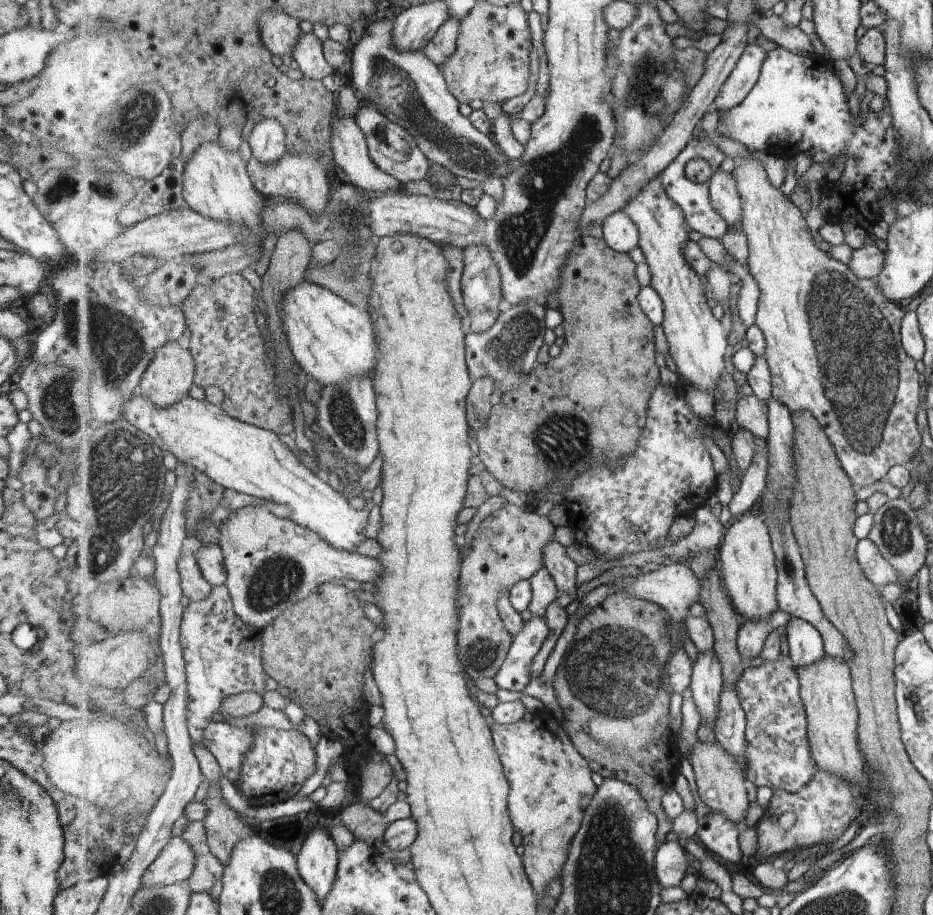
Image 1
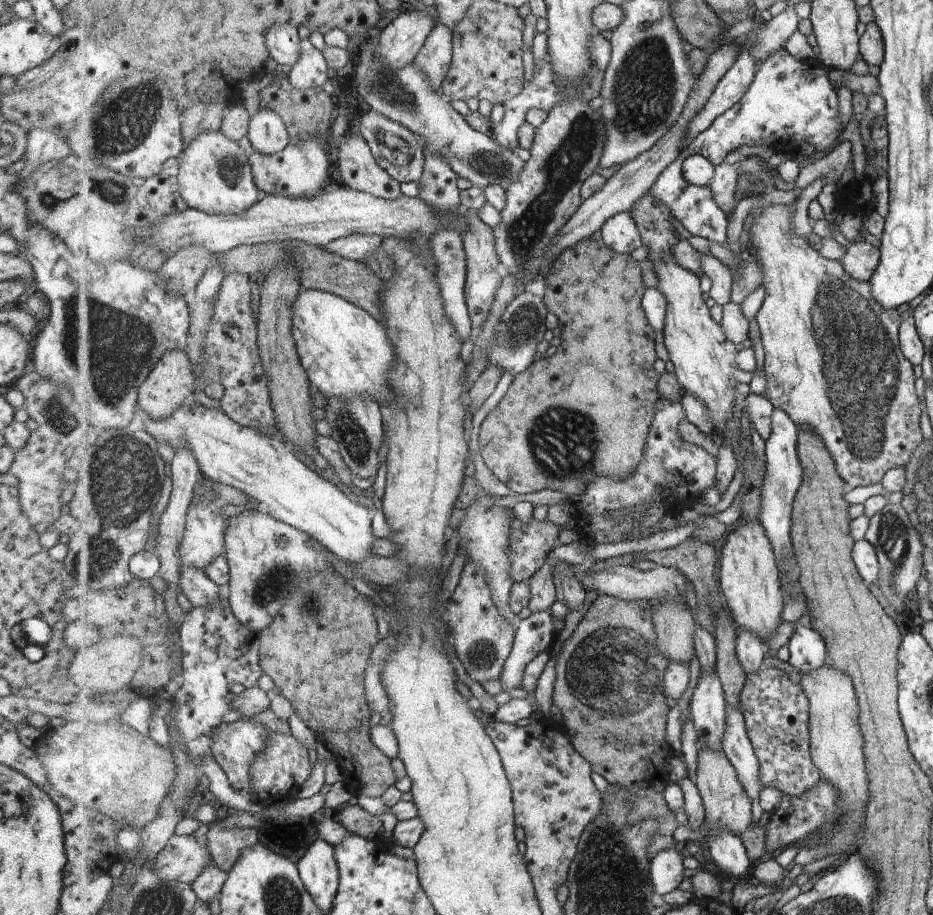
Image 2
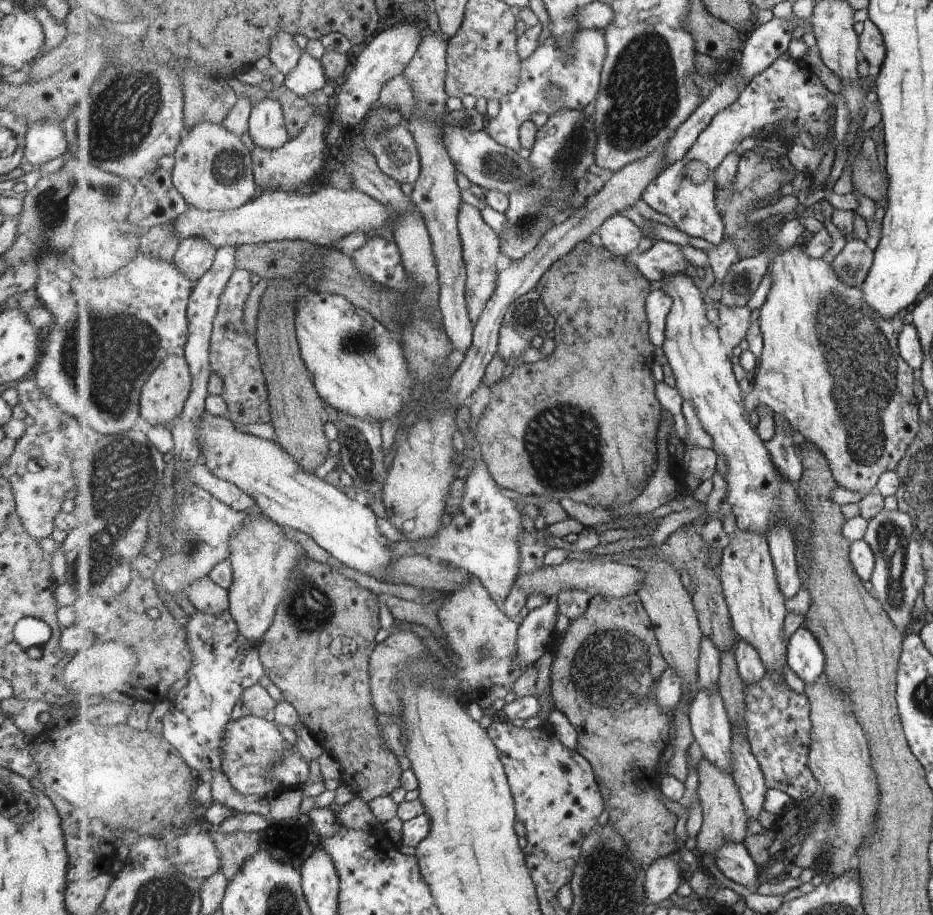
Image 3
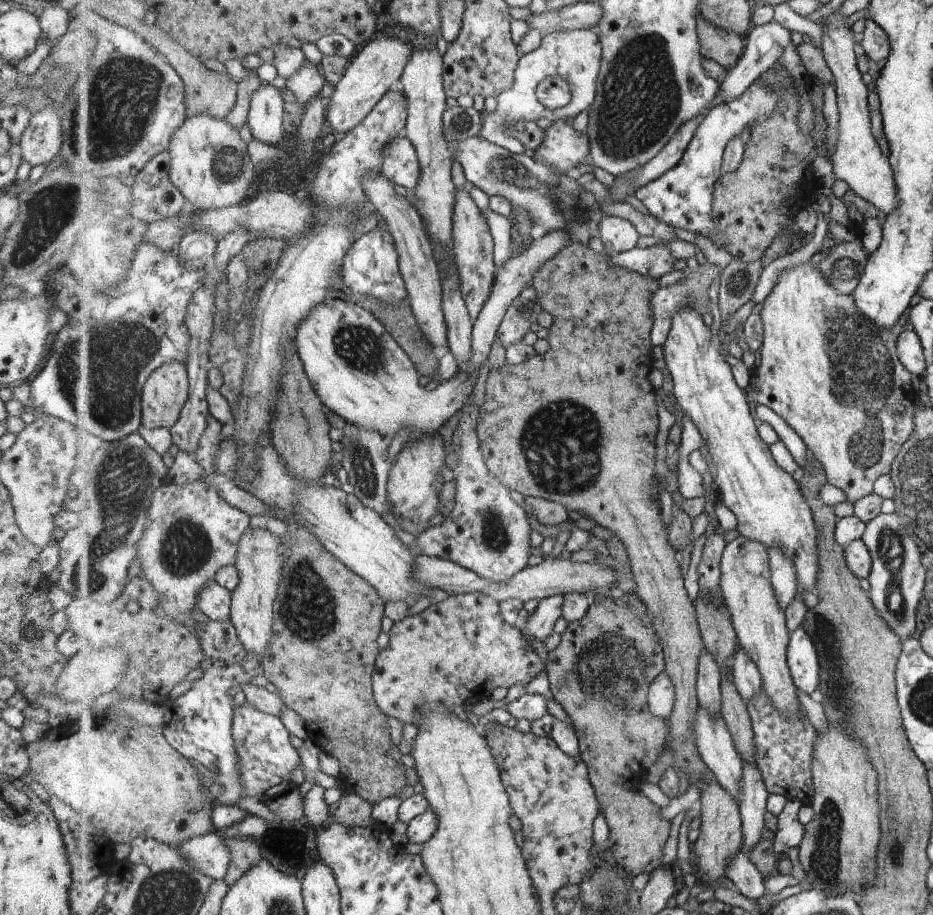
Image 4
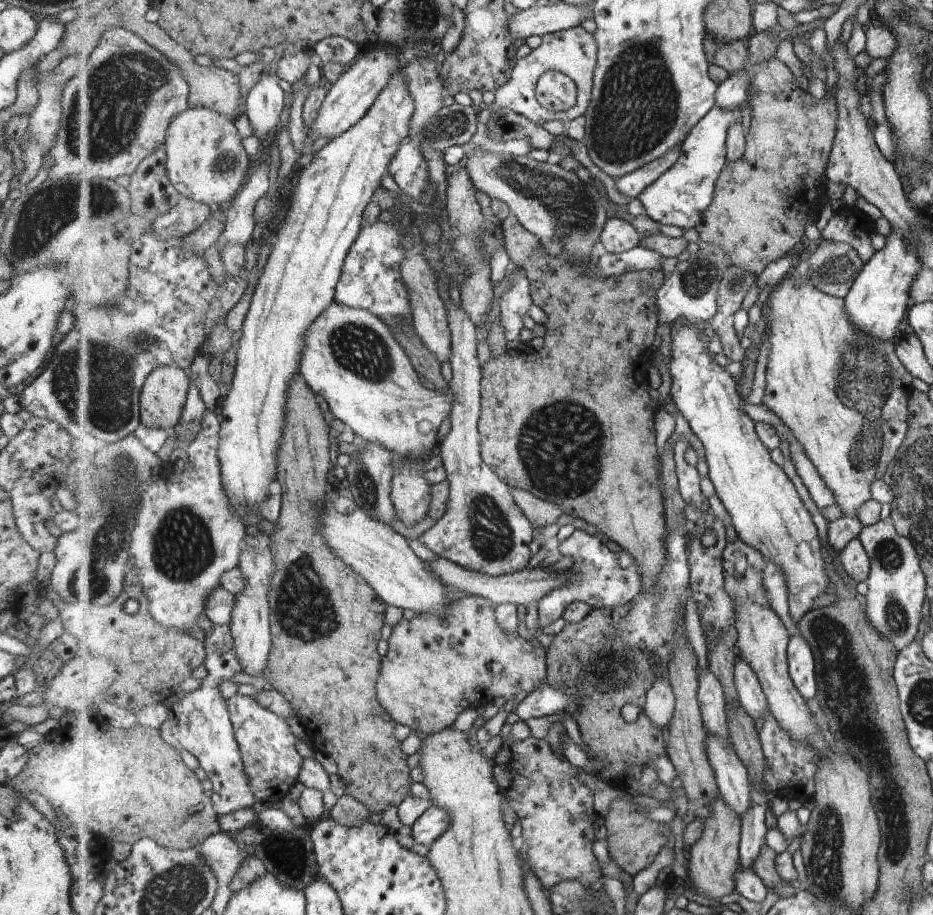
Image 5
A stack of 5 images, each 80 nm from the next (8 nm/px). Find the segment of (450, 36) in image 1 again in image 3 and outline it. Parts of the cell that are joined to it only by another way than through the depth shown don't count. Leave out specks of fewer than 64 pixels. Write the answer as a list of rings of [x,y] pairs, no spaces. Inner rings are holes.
[[[443,32],[428,33],[418,48],[418,54],[406,68],[405,76],[412,82],[416,94],[416,118],[407,125],[414,134],[422,160],[422,174],[414,184],[411,200],[419,208],[426,221],[438,266],[440,282],[440,310],[443,324],[454,342],[454,348],[467,352],[474,341],[475,324],[470,317],[466,297],[467,271],[458,216],[464,200],[457,184],[457,167],[448,152],[444,135],[445,112],[447,112],[446,78],[448,73],[449,36]]]

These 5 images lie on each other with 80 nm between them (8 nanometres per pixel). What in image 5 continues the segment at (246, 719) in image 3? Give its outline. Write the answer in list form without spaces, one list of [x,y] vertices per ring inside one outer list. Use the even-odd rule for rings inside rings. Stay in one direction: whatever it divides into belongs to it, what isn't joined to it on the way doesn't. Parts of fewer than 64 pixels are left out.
[[[235,694],[227,702],[253,794],[261,802],[277,805],[300,776],[304,757],[297,750],[299,738],[283,717],[261,706],[252,697]]]

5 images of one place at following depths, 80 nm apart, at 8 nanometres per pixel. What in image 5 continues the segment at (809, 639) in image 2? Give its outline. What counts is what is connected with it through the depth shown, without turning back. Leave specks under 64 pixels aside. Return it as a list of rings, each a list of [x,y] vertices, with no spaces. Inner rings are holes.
[[[801,632],[792,636],[788,647],[790,675],[799,692],[806,698],[818,696],[818,672],[814,650]]]

